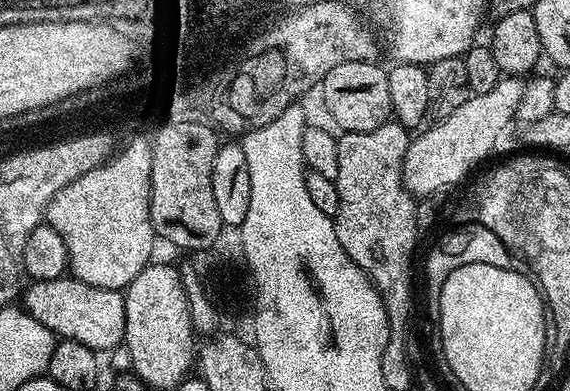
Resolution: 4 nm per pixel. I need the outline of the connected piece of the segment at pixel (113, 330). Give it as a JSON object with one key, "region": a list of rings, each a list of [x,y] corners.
{"region":[[[73,277],[60,279],[40,279],[29,284],[31,287],[24,291],[26,303],[24,310],[28,312],[40,325],[44,325],[59,340],[72,339],[93,348],[94,351],[105,353],[113,347],[121,348],[126,337],[126,297],[122,291],[104,289],[96,285],[88,285],[84,281]]]}

